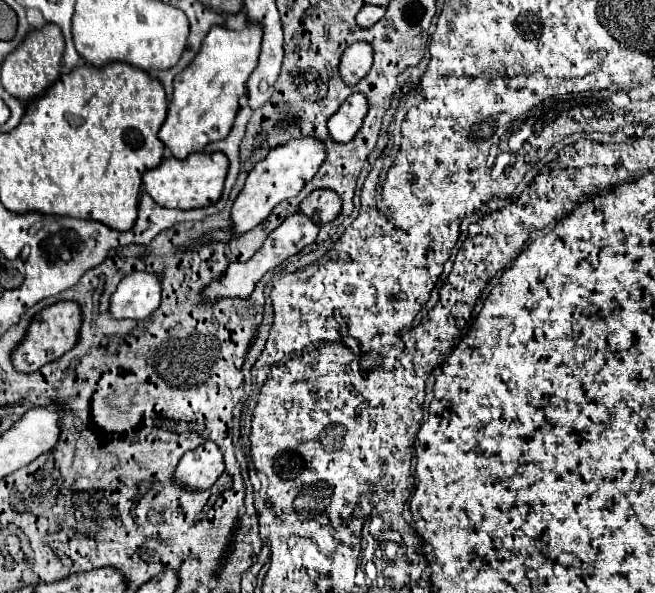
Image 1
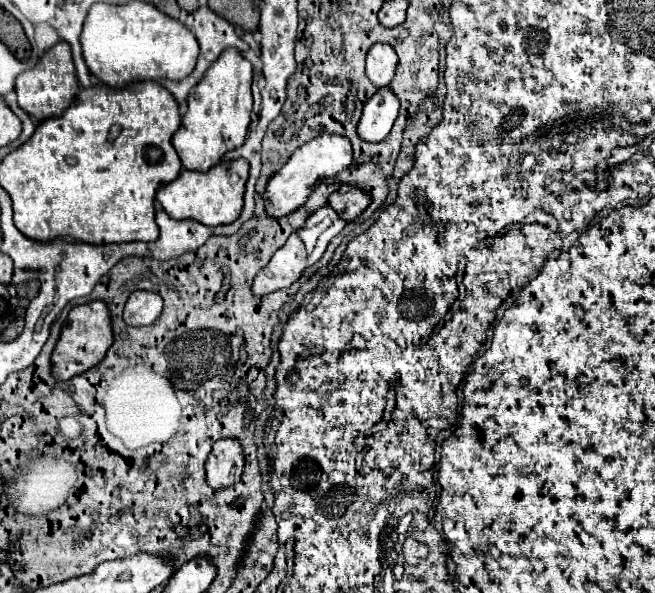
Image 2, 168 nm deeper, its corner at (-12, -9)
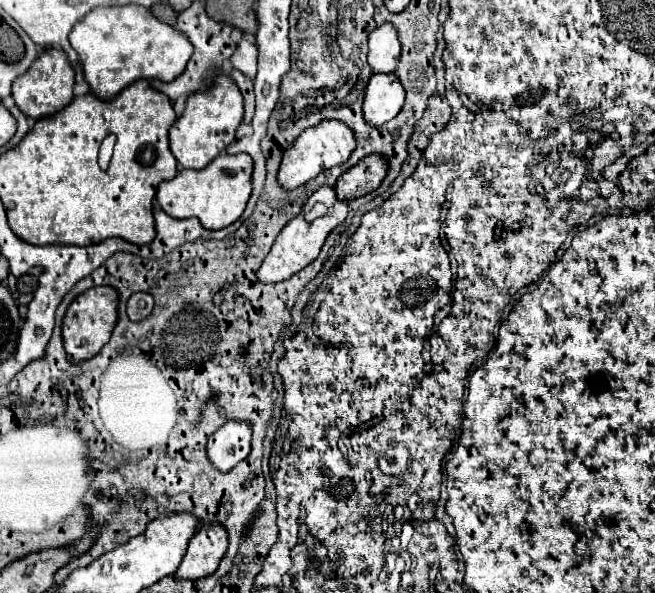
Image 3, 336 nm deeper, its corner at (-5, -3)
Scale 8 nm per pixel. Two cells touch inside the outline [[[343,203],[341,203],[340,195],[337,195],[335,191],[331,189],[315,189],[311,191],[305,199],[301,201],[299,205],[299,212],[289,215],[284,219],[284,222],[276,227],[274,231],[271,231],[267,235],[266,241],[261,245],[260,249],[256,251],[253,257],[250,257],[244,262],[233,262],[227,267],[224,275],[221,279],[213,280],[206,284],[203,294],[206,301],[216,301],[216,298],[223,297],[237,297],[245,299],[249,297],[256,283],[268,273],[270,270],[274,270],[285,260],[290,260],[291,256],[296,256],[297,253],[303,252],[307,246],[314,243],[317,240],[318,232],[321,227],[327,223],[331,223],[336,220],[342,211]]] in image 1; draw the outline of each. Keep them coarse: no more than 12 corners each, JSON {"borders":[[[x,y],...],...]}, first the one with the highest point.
{"borders":[[[315,189],[299,210],[321,226],[342,211],[340,195]],[[300,211],[267,235],[253,257],[206,284],[206,301],[245,299],[268,271],[317,240]]]}

